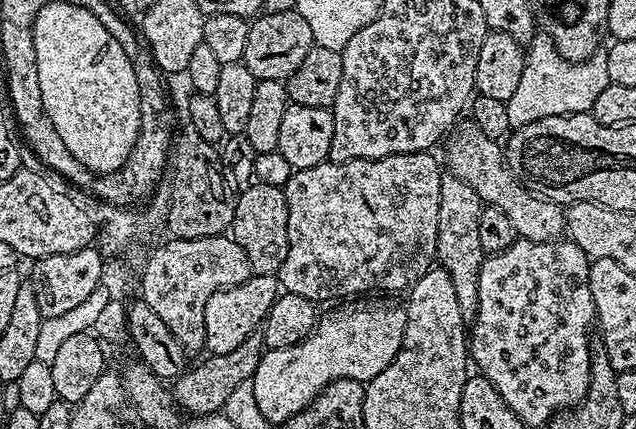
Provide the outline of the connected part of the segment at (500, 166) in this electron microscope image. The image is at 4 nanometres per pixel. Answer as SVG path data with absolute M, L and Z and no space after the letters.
M463 119L445 137L445 144L444 164L449 175L468 182L468 186L472 186L472 190L476 190L476 194L482 199L483 205L504 210L504 215L512 221L519 238L532 242L548 242L559 239L566 232L566 208L554 200L535 196L525 188L506 165L503 145L488 138L488 134L475 126L473 120Z

